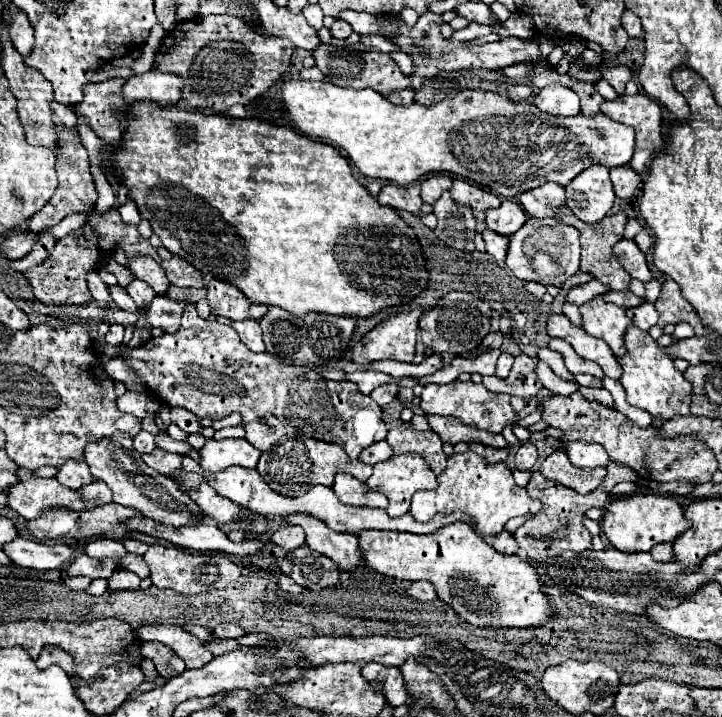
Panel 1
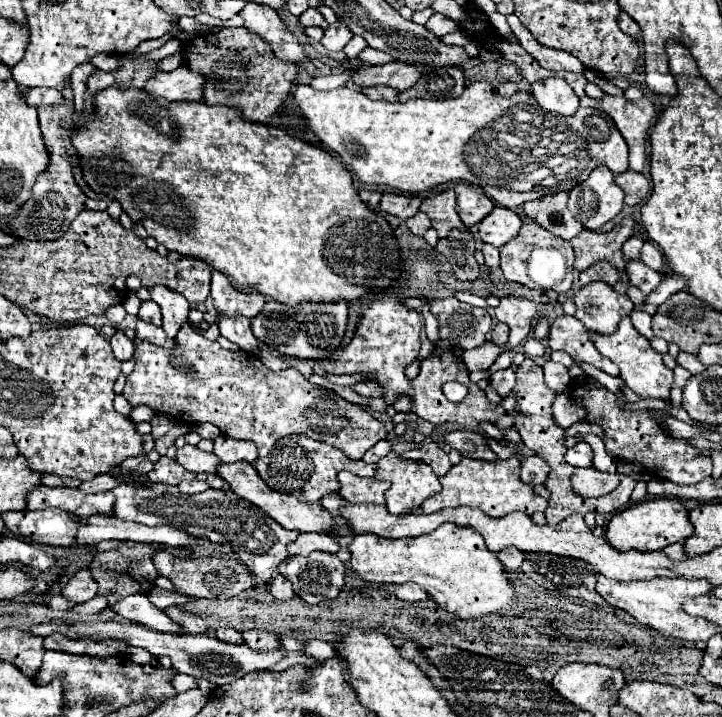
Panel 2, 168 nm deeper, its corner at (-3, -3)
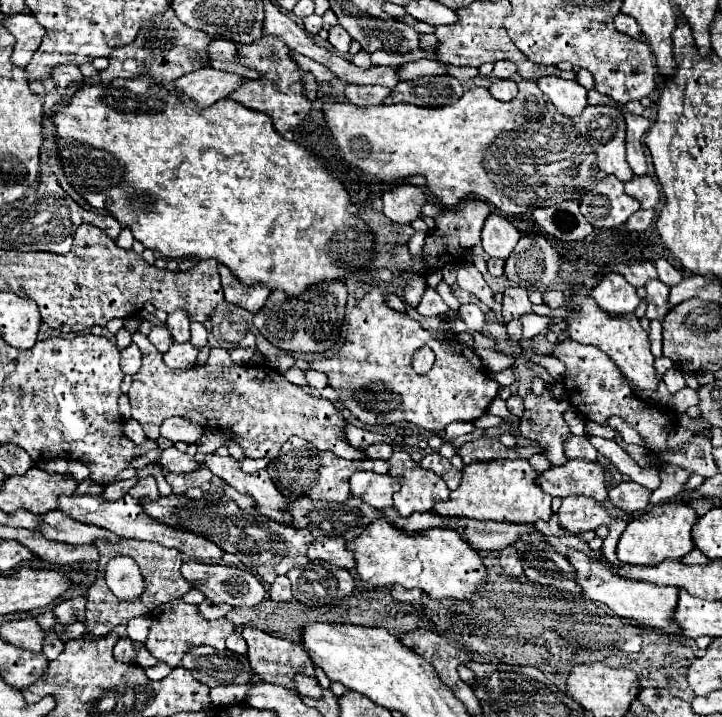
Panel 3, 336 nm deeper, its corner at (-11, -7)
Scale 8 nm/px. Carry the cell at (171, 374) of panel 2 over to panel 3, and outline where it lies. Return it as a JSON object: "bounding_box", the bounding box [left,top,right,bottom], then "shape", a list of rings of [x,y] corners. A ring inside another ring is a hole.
{"bounding_box":[127,333,365,459],"shape":[[[133,333],[133,343],[141,349],[143,363],[127,395],[133,411],[131,417],[139,421],[149,439],[159,439],[163,419],[183,417],[207,429],[231,429],[235,443],[243,447],[247,457],[255,459],[275,459],[291,435],[313,443],[321,451],[331,451],[341,459],[365,459],[363,451],[355,449],[343,435],[347,423],[331,401],[307,395],[299,385],[289,383],[267,365],[237,365],[219,347],[211,349],[205,367],[181,371],[163,365],[161,353],[155,351],[155,345],[143,333]]]}

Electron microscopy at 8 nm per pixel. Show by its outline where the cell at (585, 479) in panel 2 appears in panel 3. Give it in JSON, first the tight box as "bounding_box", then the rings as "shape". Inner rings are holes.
{"bounding_box":[609,483,651,513],"shape":[[[619,483],[615,489],[609,491],[609,499],[615,507],[621,507],[629,513],[643,511],[649,505],[651,489],[639,485],[639,483]]]}

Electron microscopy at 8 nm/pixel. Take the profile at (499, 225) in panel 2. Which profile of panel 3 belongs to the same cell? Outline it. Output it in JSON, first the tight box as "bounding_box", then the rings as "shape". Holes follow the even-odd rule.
{"bounding_box":[481,215,521,259],"shape":[[[499,215],[487,217],[481,231],[481,247],[489,257],[507,259],[519,239],[521,239],[521,233],[513,227],[513,223],[509,223]]]}

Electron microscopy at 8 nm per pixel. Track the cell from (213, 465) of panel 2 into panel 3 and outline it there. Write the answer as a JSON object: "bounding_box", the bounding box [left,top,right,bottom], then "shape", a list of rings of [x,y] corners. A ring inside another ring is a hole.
{"bounding_box":[155,447,199,473],"shape":[[[175,447],[165,449],[165,451],[159,455],[159,459],[155,461],[155,465],[165,467],[165,469],[171,471],[171,473],[189,473],[189,471],[193,471],[195,467],[199,467],[199,463],[197,463],[195,459],[189,459],[185,453],[177,451]]]}

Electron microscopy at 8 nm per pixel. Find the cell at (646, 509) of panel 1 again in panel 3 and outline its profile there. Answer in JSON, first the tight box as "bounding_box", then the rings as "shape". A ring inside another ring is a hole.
{"bounding_box":[617,501,697,565],"shape":[[[673,501],[655,505],[625,527],[617,543],[617,557],[625,565],[659,565],[665,559],[679,561],[687,555],[687,551],[695,547],[691,539],[691,527],[695,521],[697,521],[695,509],[685,503]]]}

